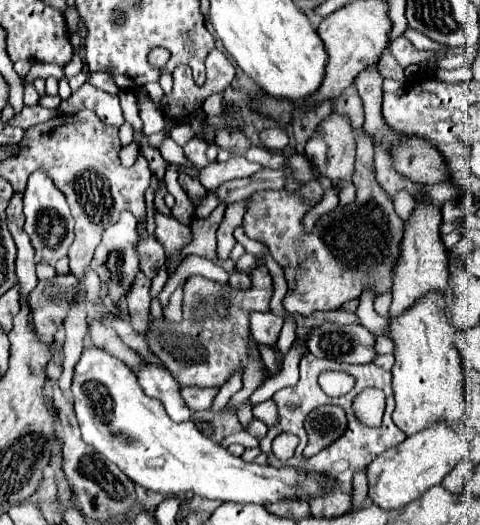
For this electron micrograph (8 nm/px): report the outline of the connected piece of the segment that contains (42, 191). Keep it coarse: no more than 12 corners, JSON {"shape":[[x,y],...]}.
{"shape":[[41,170],[23,194],[25,232],[55,264],[73,244],[63,192]]}

